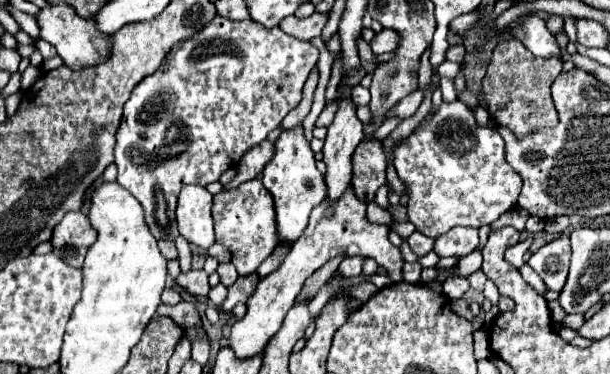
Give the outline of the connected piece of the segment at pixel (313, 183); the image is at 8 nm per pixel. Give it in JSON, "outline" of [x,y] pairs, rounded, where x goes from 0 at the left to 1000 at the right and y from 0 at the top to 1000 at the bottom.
{"outline":[[[497,342],[464,348],[457,374],[451,380],[451,417],[431,455],[431,497],[444,513],[451,535],[451,594],[454,594],[454,652],[457,658],[477,658],[503,610],[503,588],[510,561],[526,545],[536,524],[533,476],[516,444],[513,406],[507,396],[507,380],[497,364]]]}

